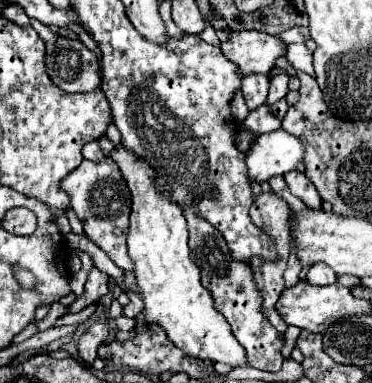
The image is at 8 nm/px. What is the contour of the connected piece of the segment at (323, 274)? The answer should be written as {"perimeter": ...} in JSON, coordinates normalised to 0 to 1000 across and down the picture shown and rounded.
{"perimeter":[[[849,687],[849,692],[833,697],[823,734],[828,734],[833,744],[849,744],[849,749],[898,744],[898,739],[903,739],[903,713],[898,713],[887,697],[876,697],[876,687]]]}

